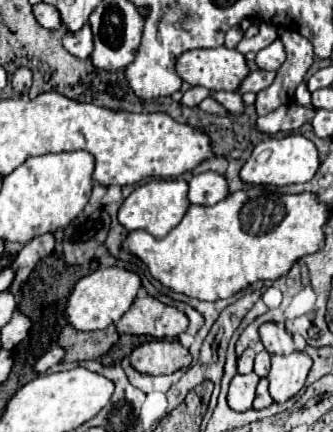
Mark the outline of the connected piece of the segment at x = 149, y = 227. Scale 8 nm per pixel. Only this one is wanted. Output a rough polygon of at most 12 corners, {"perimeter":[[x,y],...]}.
{"perimeter":[[159,179],[119,207],[127,231],[163,239],[189,209],[187,183]]}

